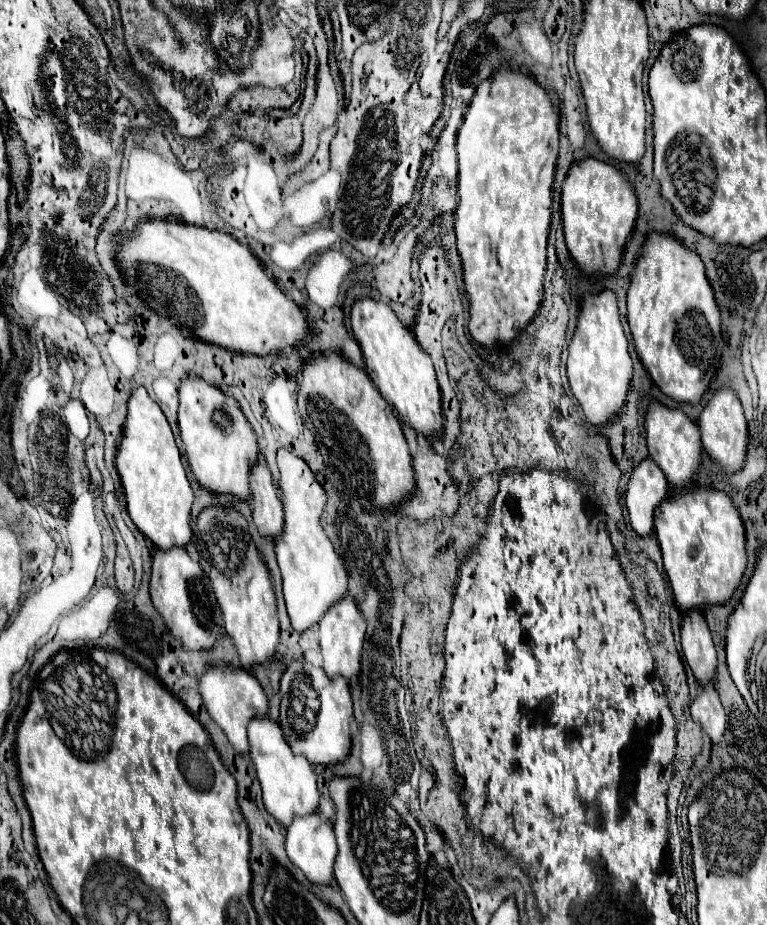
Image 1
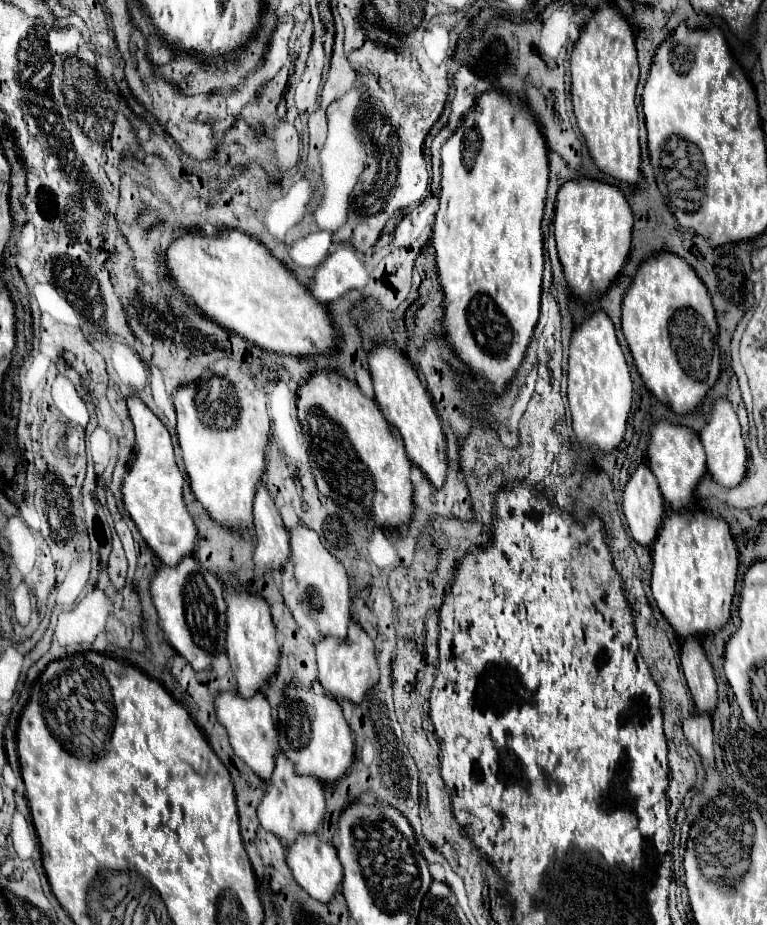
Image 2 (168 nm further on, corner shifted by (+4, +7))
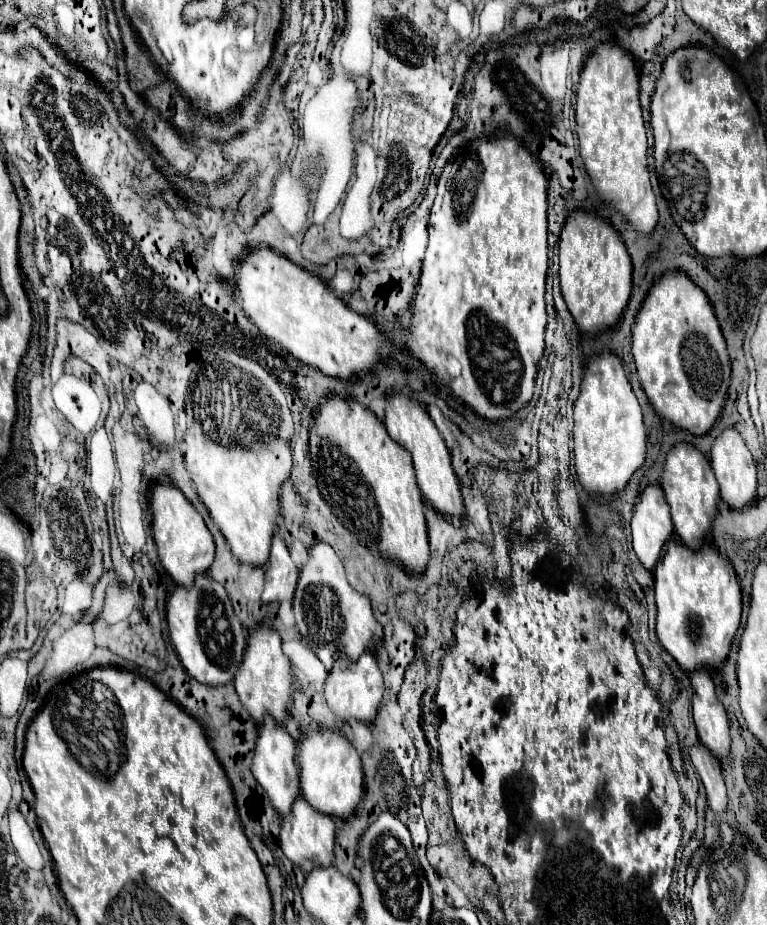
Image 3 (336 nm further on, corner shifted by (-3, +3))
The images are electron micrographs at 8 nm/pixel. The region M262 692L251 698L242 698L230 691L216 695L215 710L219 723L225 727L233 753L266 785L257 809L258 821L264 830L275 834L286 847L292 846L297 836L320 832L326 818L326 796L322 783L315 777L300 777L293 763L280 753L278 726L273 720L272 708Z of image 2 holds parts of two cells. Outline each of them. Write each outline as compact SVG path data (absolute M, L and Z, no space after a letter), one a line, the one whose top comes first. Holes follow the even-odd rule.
M230 691L216 695L214 704L217 718L226 729L233 753L249 766L263 784L269 783L277 756L280 754L278 726L271 716L272 708L269 704L262 692L246 699Z
M280 753L269 783L265 785L265 794L262 795L262 802L257 809L258 821L264 830L275 834L286 847L292 846L301 833L320 832L322 822L326 818L326 796L323 785L318 779L297 775L296 770L293 769L293 763Z

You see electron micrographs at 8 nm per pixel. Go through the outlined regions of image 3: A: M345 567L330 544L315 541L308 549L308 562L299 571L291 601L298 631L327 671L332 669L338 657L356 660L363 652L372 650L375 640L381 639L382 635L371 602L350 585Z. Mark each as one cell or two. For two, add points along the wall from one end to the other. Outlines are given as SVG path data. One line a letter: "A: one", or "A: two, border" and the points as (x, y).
A: one

